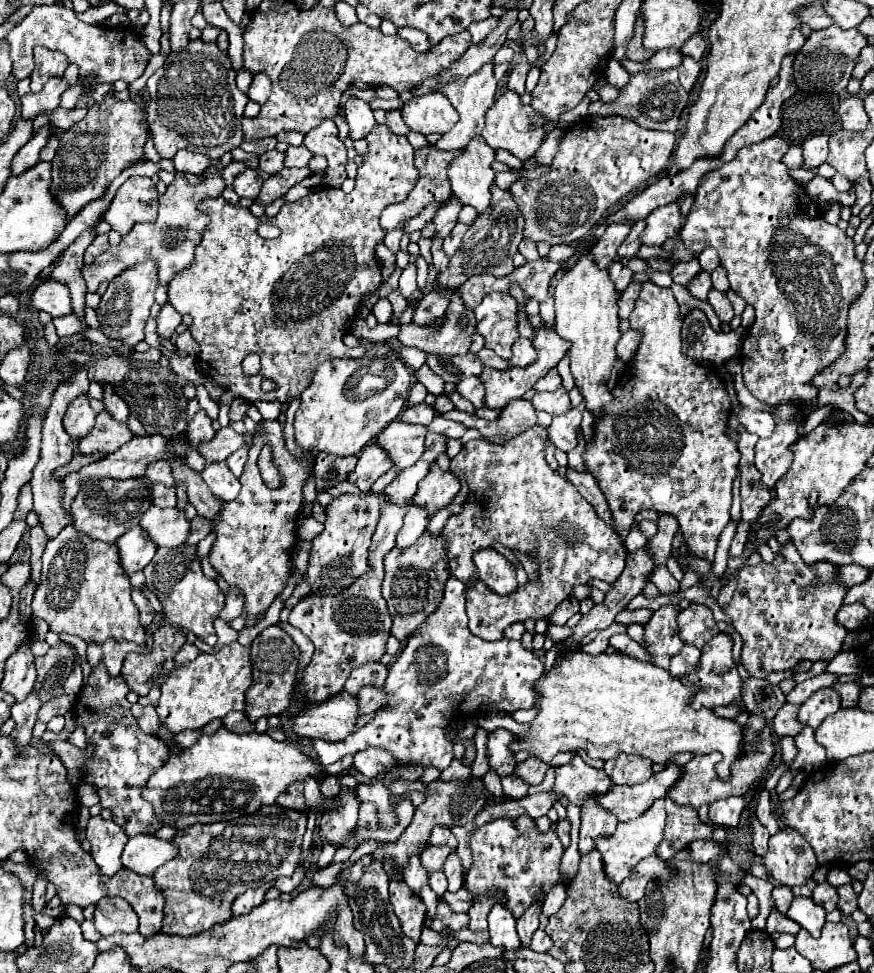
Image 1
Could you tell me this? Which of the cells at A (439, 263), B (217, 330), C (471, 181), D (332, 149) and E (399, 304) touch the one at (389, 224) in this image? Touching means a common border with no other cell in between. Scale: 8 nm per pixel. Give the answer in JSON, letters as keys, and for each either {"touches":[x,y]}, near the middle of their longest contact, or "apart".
{"A":"apart","B":{"touches":[402,200]},"C":{"touches":[447,173]},"D":"apart","E":"apart"}

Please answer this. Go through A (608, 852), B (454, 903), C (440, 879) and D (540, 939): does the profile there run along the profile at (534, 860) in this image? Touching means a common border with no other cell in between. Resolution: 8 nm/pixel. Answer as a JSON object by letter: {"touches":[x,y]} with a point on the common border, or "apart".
{"A":"apart","B":{"touches":[471,894]},"C":"apart","D":"apart"}

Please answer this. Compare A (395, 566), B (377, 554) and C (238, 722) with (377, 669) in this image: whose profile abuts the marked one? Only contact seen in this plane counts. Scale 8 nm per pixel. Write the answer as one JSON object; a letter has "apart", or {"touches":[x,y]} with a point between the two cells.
{"A":"apart","B":{"touches":[354,668]},"C":"apart"}

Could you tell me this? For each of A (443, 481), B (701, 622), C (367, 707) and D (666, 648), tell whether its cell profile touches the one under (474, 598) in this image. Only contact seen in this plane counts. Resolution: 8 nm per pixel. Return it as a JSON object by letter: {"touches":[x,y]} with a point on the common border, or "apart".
{"A":{"touches":[453,473]},"B":"apart","C":"apart","D":"apart"}

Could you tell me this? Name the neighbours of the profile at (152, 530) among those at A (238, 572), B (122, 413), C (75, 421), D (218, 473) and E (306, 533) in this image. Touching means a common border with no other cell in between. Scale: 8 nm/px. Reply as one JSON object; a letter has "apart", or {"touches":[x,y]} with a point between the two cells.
{"A":"apart","B":"apart","C":"apart","D":"apart","E":"apart"}

